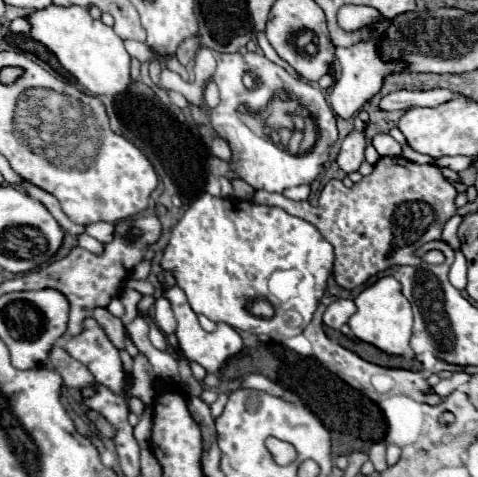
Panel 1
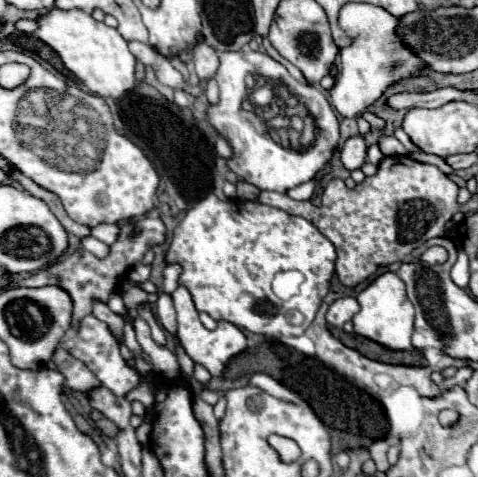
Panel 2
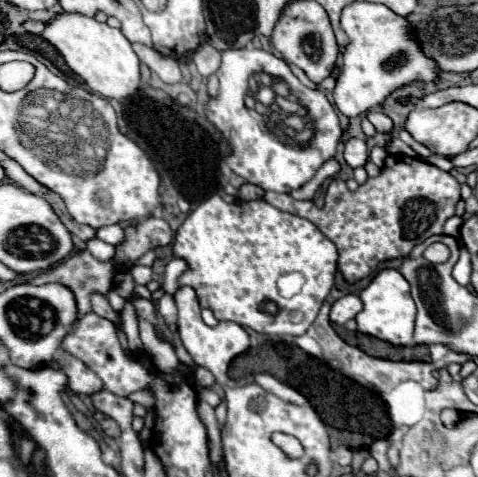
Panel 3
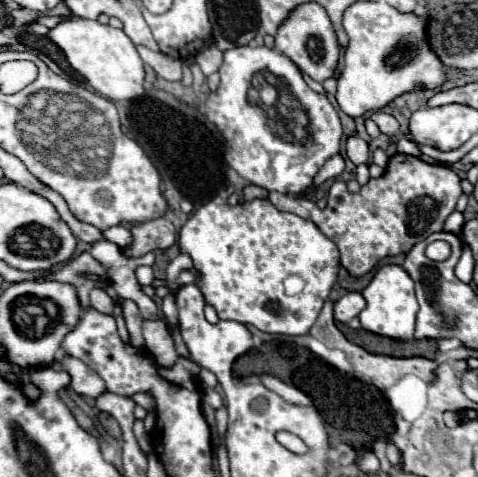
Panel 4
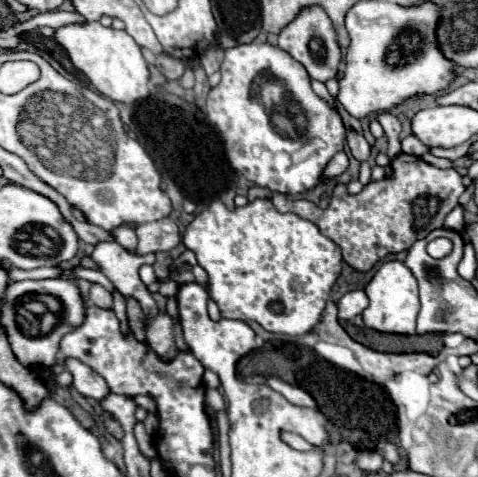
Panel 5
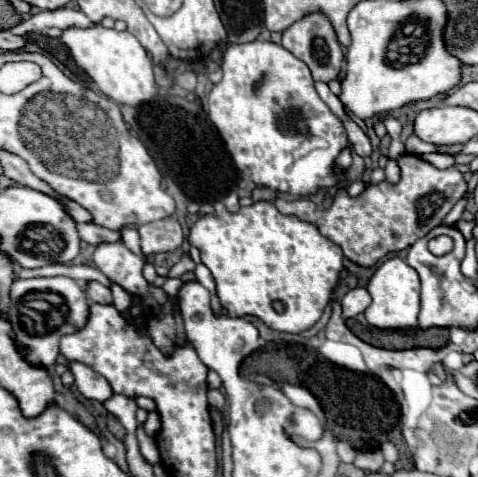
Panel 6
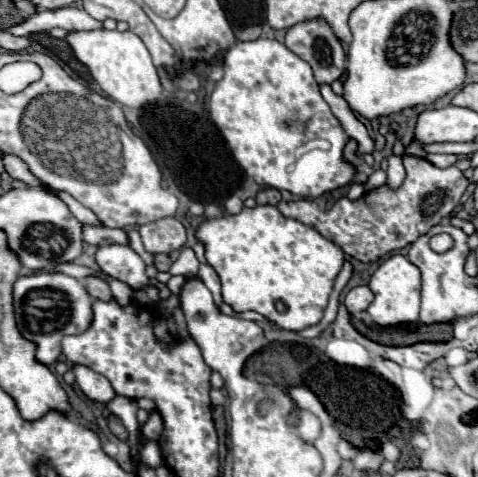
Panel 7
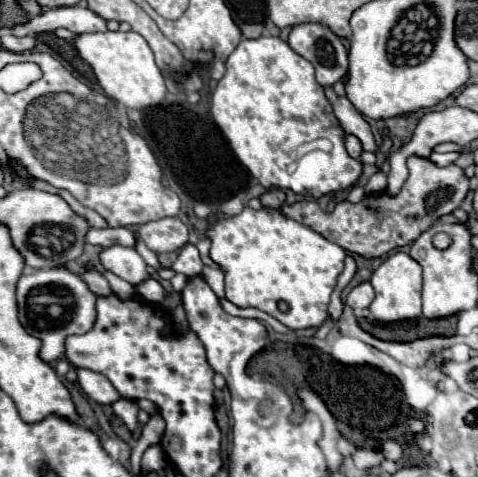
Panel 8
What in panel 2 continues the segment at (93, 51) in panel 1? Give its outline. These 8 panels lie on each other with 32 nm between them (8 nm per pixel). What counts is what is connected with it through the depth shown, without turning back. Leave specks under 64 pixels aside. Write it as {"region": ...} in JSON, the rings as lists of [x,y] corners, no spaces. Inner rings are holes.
{"region":[[[50,8],[36,18],[36,24],[38,28],[34,36],[48,44],[60,56],[66,70],[70,70],[92,94],[120,98],[138,84],[134,78],[136,58],[130,54],[126,40],[118,34],[116,28],[110,28],[104,22],[96,22],[90,14],[80,12],[78,8]]]}

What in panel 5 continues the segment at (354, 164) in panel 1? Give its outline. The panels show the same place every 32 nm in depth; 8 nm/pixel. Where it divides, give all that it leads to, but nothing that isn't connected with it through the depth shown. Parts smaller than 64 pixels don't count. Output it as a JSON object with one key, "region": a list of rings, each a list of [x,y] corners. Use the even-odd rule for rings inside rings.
{"region":[[[349,130],[346,134],[346,146],[348,146],[348,152],[350,152],[350,156],[352,156],[354,160],[364,162],[364,160],[368,160],[368,156],[370,156],[370,144],[368,144],[365,139],[361,138],[360,140],[360,138],[358,138],[360,135],[362,136],[361,133]]]}

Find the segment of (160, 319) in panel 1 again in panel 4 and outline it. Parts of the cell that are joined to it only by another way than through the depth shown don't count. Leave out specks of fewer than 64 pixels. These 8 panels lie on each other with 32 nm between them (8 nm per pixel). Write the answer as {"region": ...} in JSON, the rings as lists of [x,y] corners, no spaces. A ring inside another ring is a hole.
{"region":[[[172,294],[162,298],[162,314],[164,314],[164,318],[166,318],[170,328],[178,326],[178,308],[176,308],[176,302],[174,302]]]}

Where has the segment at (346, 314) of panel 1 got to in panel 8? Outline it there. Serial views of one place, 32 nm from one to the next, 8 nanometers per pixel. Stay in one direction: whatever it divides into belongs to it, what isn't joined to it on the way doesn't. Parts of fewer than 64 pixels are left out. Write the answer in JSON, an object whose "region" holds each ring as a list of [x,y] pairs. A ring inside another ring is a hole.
{"region":[[[364,282],[364,284],[358,284],[356,288],[352,288],[352,292],[346,296],[346,306],[360,310],[360,308],[368,308],[372,300],[374,300],[374,290],[372,290],[370,282]]]}

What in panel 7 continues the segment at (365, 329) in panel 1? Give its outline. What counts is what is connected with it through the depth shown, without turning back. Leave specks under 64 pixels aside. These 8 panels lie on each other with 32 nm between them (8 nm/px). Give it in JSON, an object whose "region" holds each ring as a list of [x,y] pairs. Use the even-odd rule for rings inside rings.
{"region":[[[390,256],[384,260],[378,270],[370,278],[370,290],[374,294],[374,302],[366,308],[368,316],[378,326],[402,326],[402,324],[418,324],[420,312],[420,270],[408,262],[406,256]]]}

